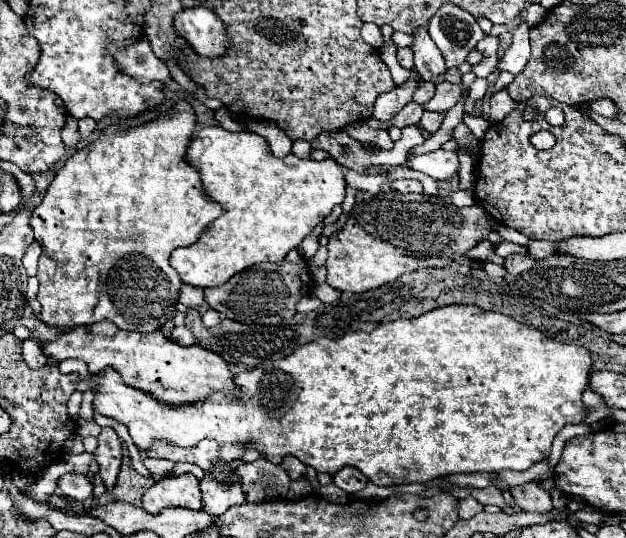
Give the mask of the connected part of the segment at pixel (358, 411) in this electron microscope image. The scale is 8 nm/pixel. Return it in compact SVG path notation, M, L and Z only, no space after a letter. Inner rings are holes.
M444 306L430 310L418 318L410 320L394 320L386 324L378 324L372 332L348 332L342 338L330 340L330 338L316 338L314 342L308 342L306 346L300 346L294 350L294 354L280 358L280 360L270 360L262 362L262 366L254 366L252 370L244 370L234 378L236 388L240 394L210 394L208 400L194 402L194 404L182 404L182 406L168 406L162 404L160 400L154 400L152 394L144 390L136 390L132 386L126 386L120 378L120 374L112 368L104 370L98 376L92 376L92 380L82 380L78 382L76 390L94 392L94 408L108 416L114 418L116 422L124 424L134 440L134 444L140 450L148 450L148 446L156 440L174 444L174 446L194 446L196 442L210 438L216 440L218 444L248 444L250 448L256 448L266 460L272 464L282 464L286 456L298 458L302 464L312 466L316 472L326 472L326 474L336 474L344 466L354 466L358 468L370 482L376 486L398 486L398 484L414 484L414 482L430 482L438 476L446 474L456 474L456 472L498 472L498 470L528 470L532 464L548 458L552 440L564 428L566 424L580 424L584 422L586 408L582 404L582 392L588 388L588 374L590 374L592 358L588 350L582 350L580 346L574 344L562 344L546 338L540 330L534 326L526 326L516 322L510 316L498 314L498 312L484 312L476 306Z

